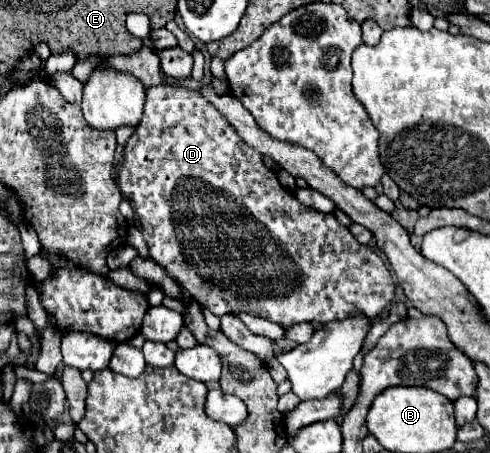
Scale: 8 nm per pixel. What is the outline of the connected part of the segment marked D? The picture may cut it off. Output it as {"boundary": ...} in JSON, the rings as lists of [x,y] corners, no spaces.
{"boundary":[[[152,86],[146,90],[146,108],[142,114],[142,122],[136,126],[136,132],[128,140],[124,148],[124,162],[118,170],[118,188],[122,196],[134,206],[134,212],[140,222],[140,232],[144,240],[148,242],[150,256],[172,276],[180,282],[182,288],[186,288],[192,298],[206,306],[216,316],[232,314],[232,312],[248,312],[252,316],[262,316],[266,320],[272,320],[280,324],[282,328],[290,328],[300,322],[332,322],[342,320],[344,316],[364,312],[368,318],[378,318],[382,312],[394,302],[394,280],[390,272],[386,270],[384,262],[378,258],[378,254],[356,242],[356,238],[350,234],[346,226],[342,226],[332,214],[322,214],[312,208],[306,208],[296,200],[296,196],[286,190],[280,182],[274,170],[268,168],[262,162],[262,154],[254,152],[236,132],[226,124],[226,118],[208,102],[198,96],[198,90],[186,88],[186,86]]]}

